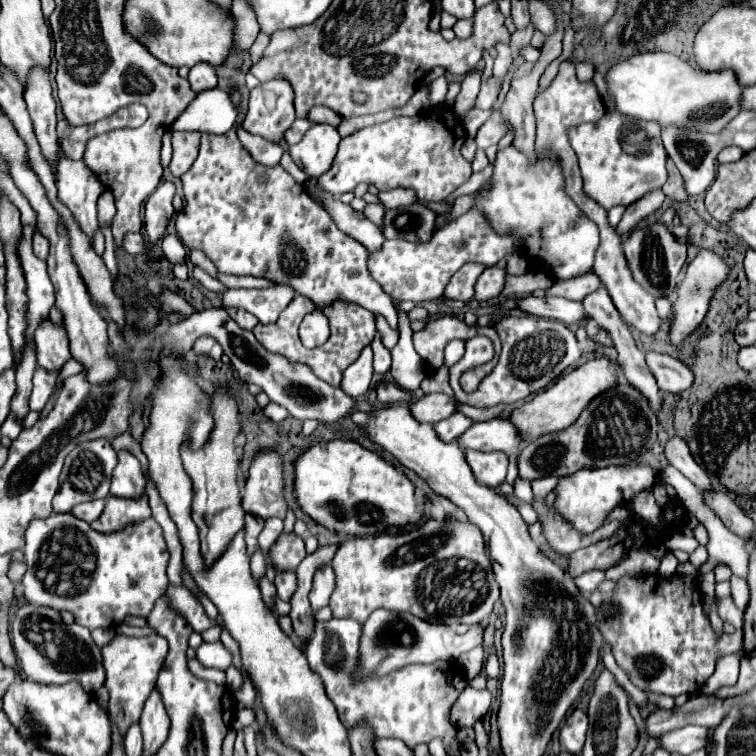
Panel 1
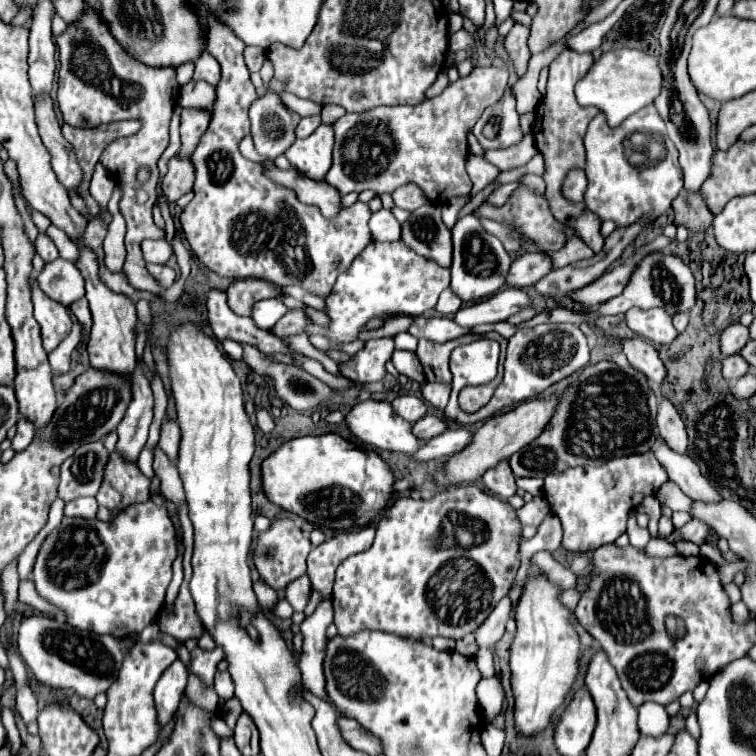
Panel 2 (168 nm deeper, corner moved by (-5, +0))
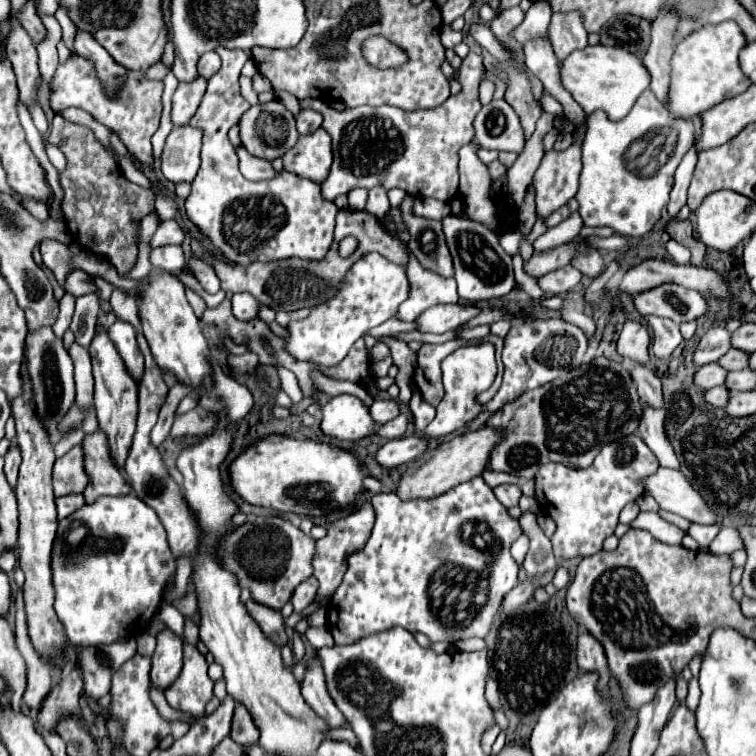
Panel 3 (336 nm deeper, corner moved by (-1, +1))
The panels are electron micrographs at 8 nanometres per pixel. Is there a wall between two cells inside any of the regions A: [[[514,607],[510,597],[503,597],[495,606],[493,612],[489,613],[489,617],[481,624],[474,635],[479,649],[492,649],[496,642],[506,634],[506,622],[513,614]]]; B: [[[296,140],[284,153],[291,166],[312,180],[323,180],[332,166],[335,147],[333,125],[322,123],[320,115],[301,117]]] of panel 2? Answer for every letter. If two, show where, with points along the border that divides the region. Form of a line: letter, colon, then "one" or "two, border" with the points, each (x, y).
A: one
B: two, border (322, 123), (306, 137), (296, 138)

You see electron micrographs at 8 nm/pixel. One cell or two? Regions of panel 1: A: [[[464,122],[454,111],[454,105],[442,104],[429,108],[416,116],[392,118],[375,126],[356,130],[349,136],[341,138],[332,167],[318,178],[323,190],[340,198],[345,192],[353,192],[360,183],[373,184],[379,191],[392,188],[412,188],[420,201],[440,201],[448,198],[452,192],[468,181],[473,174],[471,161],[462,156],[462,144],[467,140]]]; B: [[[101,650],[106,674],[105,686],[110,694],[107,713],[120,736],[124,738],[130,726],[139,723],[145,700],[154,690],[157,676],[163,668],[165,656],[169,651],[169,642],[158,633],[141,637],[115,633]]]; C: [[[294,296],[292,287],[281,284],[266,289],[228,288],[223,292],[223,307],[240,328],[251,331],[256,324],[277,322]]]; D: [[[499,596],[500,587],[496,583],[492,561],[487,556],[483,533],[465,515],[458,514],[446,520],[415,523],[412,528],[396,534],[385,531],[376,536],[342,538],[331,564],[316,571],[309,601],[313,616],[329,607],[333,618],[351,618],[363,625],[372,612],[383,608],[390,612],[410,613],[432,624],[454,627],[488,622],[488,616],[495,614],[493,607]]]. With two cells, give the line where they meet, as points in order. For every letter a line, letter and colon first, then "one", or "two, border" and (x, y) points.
A: one
B: one
C: two, border (225, 307), (240, 306), (249, 311), (259, 322)
D: two, border (331, 564), (334, 574), (334, 586), (329, 597), (329, 606)

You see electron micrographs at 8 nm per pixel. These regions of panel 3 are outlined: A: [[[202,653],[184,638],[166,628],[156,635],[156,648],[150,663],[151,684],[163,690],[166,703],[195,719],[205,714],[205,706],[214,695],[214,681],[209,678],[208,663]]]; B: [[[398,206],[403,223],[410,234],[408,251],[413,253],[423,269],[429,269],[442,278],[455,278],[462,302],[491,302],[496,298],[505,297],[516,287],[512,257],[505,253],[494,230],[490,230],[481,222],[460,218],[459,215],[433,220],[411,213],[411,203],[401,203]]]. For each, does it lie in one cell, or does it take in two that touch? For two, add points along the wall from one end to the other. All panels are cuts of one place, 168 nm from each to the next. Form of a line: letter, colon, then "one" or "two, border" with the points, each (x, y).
A: two, border (184, 642), (181, 668), (176, 677), (164, 690)
B: two, border (440, 220), (441, 229), (451, 256), (454, 277)

